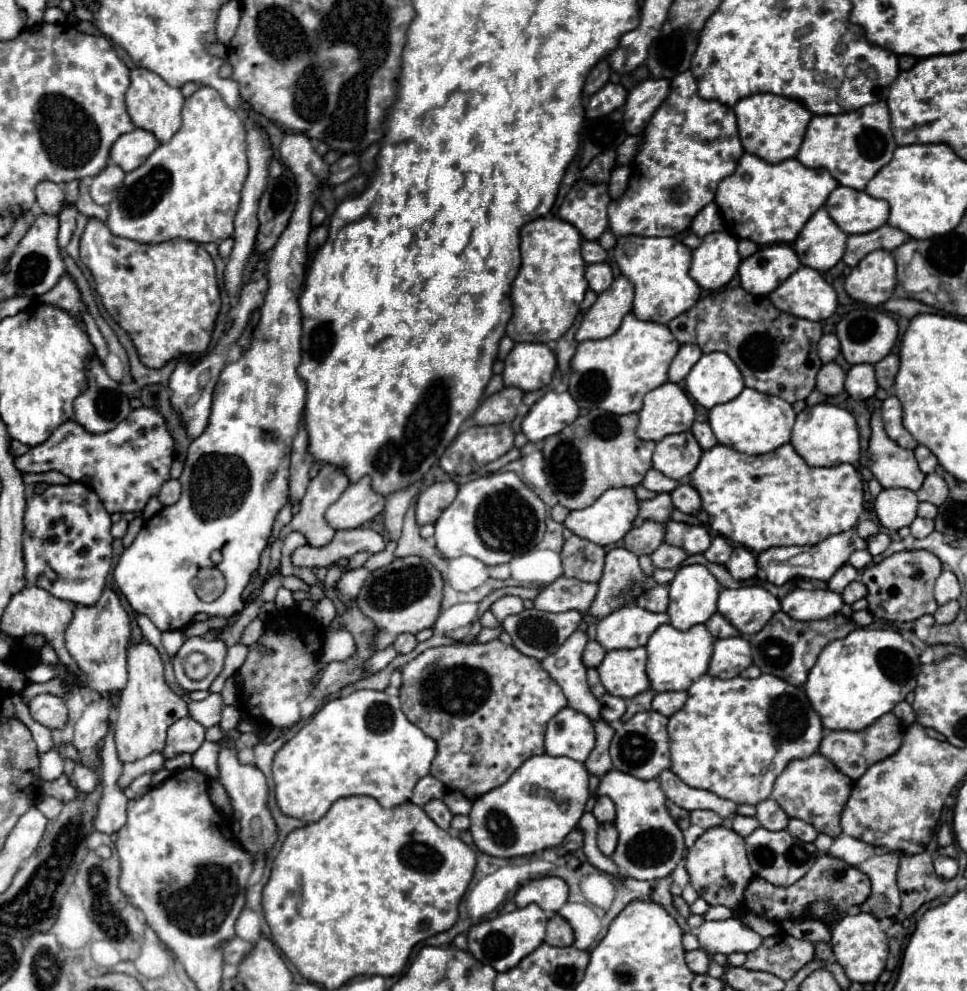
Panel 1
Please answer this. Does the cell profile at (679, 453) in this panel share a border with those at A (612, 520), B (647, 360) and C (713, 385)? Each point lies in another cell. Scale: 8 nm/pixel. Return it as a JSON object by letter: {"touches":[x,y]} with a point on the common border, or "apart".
{"A":"apart","B":"apart","C":"apart"}

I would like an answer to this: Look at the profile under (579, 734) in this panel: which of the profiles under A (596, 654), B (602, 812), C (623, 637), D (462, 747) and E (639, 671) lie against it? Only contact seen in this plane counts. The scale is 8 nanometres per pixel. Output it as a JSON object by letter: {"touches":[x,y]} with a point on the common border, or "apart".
{"A":"apart","B":"apart","C":"apart","D":{"touches":[546,727]},"E":"apart"}

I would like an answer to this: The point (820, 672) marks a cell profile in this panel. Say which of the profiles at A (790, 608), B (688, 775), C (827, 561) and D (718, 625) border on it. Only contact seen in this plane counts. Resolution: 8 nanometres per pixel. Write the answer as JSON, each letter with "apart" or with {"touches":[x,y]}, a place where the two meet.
{"A":"apart","B":{"touches":[812,706]},"C":"apart","D":"apart"}

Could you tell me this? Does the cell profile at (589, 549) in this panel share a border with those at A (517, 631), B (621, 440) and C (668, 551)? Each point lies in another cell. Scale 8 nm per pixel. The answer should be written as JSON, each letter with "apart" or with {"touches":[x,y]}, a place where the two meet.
{"A":"apart","B":"apart","C":"apart"}

